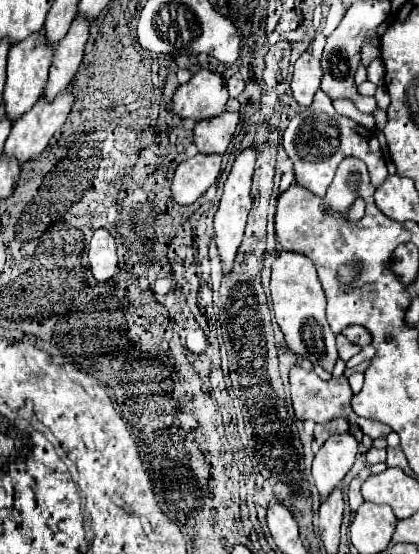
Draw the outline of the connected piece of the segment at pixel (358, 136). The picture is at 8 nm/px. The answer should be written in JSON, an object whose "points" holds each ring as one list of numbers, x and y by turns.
{"points":[[317,91,311,107,303,109,299,115,291,119,283,135,283,145,295,165,295,181,319,197,325,195,327,187,333,181,337,165,345,157,357,157,365,161,371,175,371,183,375,187,379,187,387,179,387,167,381,157,377,137,373,137,371,131,357,125,353,119,339,115,323,91]]}

